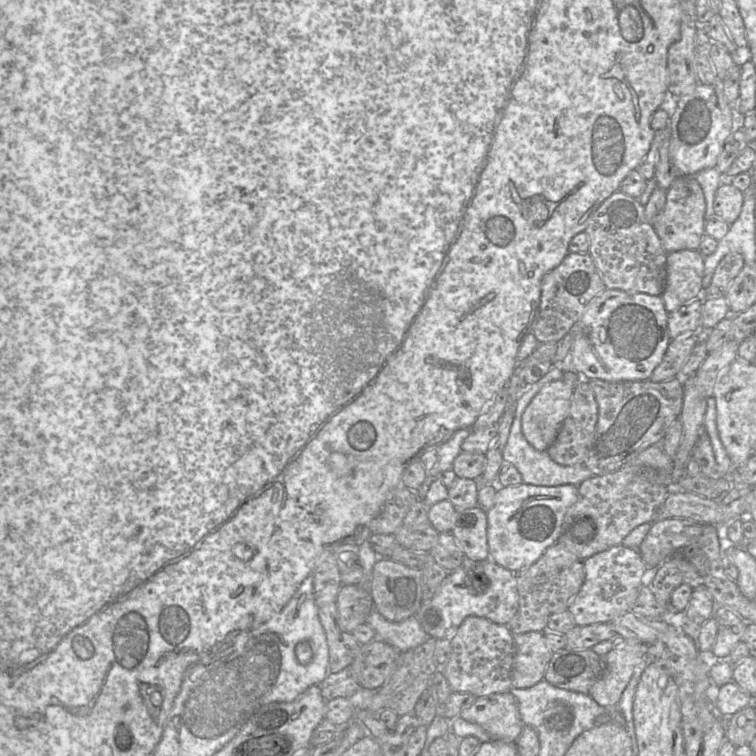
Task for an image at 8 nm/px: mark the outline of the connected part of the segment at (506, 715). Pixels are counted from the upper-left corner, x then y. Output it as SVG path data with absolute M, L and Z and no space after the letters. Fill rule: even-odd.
M509 691L477 698L459 716L479 725L491 740L508 743L517 741L524 726L517 701Z

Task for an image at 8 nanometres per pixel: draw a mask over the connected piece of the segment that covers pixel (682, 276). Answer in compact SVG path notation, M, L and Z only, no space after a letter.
M678 250L667 254L662 299L668 313L701 298L704 258L699 250Z

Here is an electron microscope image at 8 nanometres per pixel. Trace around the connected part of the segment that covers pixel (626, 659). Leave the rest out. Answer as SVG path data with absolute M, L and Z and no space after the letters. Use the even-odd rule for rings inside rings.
M625 640L604 657L602 675L589 690L589 696L600 706L615 707L628 685L635 666L646 657L648 646L638 640Z

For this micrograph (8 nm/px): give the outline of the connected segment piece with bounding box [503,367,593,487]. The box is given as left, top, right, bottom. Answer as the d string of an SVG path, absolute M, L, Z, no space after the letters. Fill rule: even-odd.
M552 367L547 374L540 378L537 382L532 384L530 388L524 392L514 404L514 420L511 425L510 433L507 443L503 451L504 464L513 465L522 477L524 484L530 484L535 486L555 487L560 485L574 485L579 486L586 479L591 478L592 473L585 467L584 464L576 464L572 466L562 466L555 463L547 451L538 451L533 448L527 440L524 438L521 430L521 418L524 410L539 392L539 390L548 383L553 381L562 380L563 371L557 367Z

